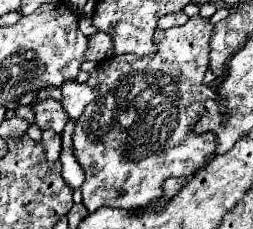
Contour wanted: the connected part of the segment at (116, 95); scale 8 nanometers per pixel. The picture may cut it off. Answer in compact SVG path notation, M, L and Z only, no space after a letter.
M201 16L189 18L187 24L155 30L153 42L157 52L153 56L137 58L135 54L111 56L99 62L91 72L87 86L97 90L97 98L85 106L81 118L73 130L73 154L85 170L85 182L81 184L83 204L89 212L101 206L111 208L139 208L161 198L167 178L187 178L201 170L205 162L215 154L217 136L213 132L197 134L195 124L205 116L205 102L215 100L217 92L203 84L203 74L209 62L209 36L213 24Z

